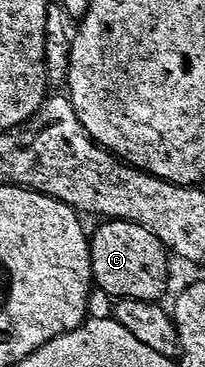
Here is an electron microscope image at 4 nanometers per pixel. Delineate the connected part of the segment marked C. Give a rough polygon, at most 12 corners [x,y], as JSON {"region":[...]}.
{"region":[[99,221],[90,276],[111,299],[159,301],[168,251],[148,228]]}

